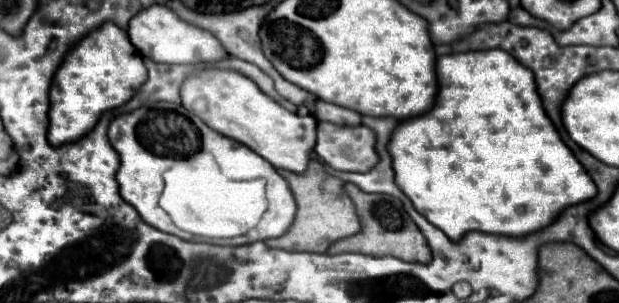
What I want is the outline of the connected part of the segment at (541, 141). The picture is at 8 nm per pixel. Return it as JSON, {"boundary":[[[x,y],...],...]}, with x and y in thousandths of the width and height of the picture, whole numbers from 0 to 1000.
{"boundary":[[[796,162],[790,175],[732,175],[732,182],[716,182],[706,188],[706,261],[709,261],[709,307],[706,307],[706,340],[700,366],[667,386],[661,399],[648,399],[641,426],[632,446],[628,465],[628,505],[635,525],[635,558],[638,558],[638,604],[641,617],[664,657],[670,690],[703,749],[709,749],[729,795],[745,795],[754,769],[761,762],[777,762],[790,776],[813,776],[813,782],[851,782],[861,776],[880,749],[887,749],[910,690],[952,663],[964,644],[964,617],[952,571],[942,558],[942,545],[929,525],[922,492],[906,465],[897,413],[887,399],[874,320],[868,320],[868,281],[861,241],[848,228],[842,208],[835,208],[822,175],[809,175],[806,162]]]}

